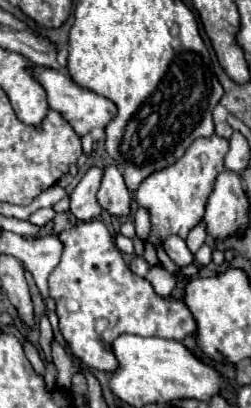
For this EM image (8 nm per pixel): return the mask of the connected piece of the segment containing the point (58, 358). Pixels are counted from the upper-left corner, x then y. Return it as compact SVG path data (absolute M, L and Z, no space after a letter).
M53 341L53 365L57 367L57 385L63 387L63 389L69 389L71 387L71 377L79 369L57 341Z

